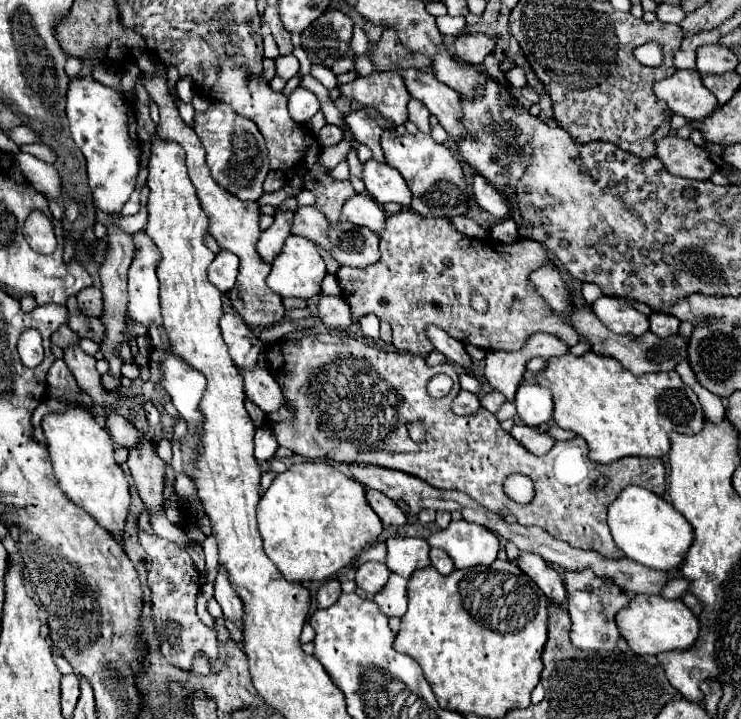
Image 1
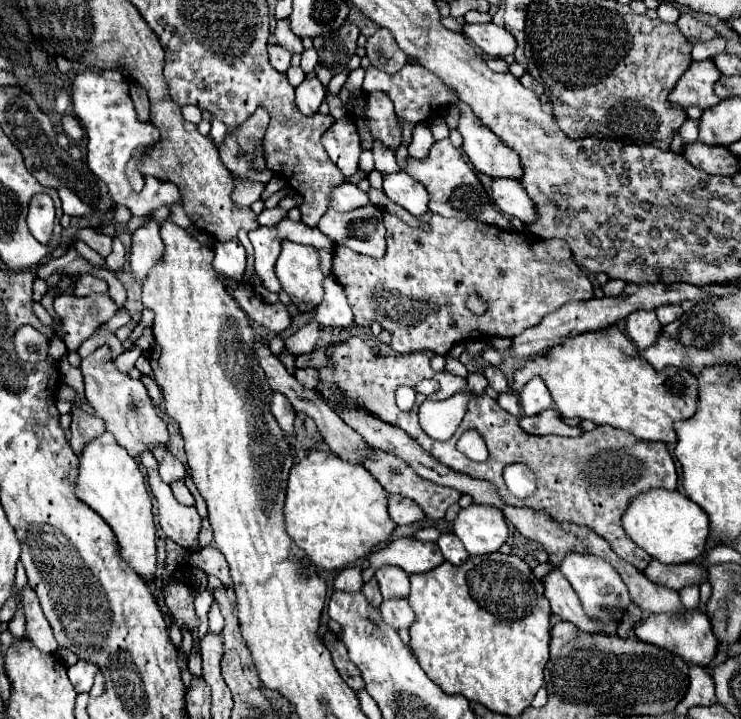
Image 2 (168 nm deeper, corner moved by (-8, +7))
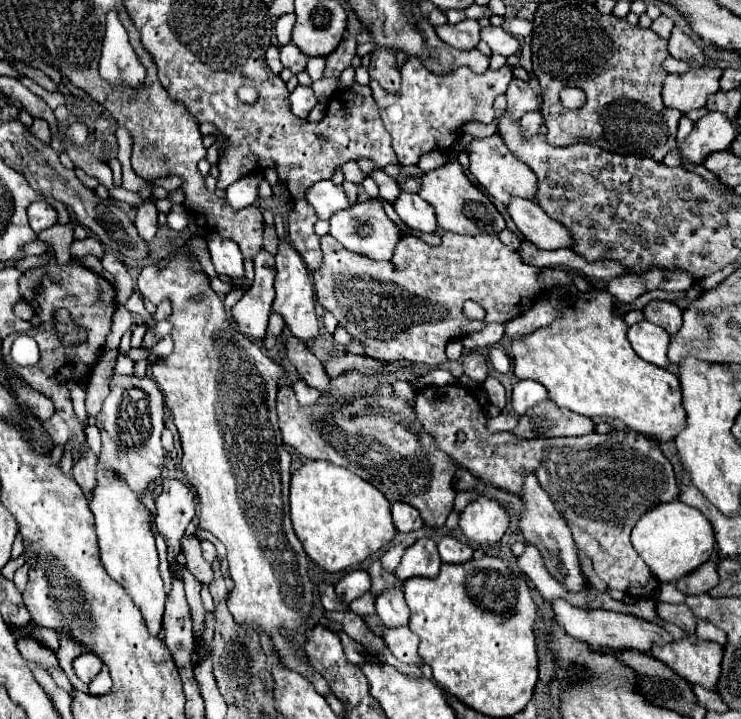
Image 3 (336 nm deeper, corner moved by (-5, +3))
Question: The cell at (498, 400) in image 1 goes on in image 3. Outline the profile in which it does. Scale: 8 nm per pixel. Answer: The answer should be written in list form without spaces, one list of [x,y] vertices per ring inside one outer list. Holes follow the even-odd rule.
[[[596,287],[588,293],[578,295],[576,301],[572,305],[566,305],[560,317],[556,317],[550,325],[512,339],[514,373],[518,379],[534,379],[542,383],[548,389],[548,397],[562,409],[566,407],[592,419],[620,419],[632,431],[646,433],[658,441],[670,441],[686,427],[686,411],[682,407],[678,377],[668,369],[640,359],[634,353],[626,337],[628,325],[624,323],[624,317],[616,313],[616,307],[616,299]]]

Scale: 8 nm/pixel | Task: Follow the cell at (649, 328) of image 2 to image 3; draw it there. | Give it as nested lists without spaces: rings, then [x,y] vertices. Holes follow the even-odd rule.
[[[646,319],[640,321],[638,325],[632,325],[628,329],[628,339],[632,343],[632,349],[648,363],[654,363],[658,367],[670,367],[670,359],[666,355],[670,335],[662,331],[662,327],[648,323]]]

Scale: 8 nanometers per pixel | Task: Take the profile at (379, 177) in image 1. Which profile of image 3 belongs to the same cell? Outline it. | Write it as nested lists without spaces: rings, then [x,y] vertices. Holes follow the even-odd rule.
[[[402,191],[398,201],[394,203],[394,209],[410,229],[424,231],[424,233],[436,233],[438,231],[434,207],[430,207],[430,203],[426,203],[420,195]]]

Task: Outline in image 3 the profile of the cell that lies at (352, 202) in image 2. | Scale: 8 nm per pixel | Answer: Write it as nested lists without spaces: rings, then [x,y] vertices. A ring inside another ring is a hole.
[[[318,181],[318,183],[314,183],[314,185],[306,191],[306,201],[314,207],[314,211],[316,211],[318,219],[330,219],[336,211],[350,207],[348,197],[346,197],[346,193],[344,193],[344,189],[342,189],[342,187],[336,187],[332,181]]]

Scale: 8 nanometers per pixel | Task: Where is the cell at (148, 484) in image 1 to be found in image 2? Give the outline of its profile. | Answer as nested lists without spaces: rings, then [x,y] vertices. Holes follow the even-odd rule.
[[[149,469],[149,485],[157,499],[159,525],[163,533],[185,549],[197,549],[197,533],[201,519],[195,507],[183,507],[171,493],[171,487],[161,481],[157,469]]]

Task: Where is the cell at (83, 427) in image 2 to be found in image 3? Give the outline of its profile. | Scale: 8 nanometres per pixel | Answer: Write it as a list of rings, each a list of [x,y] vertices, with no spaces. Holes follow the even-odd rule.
[[[86,447],[84,457],[74,463],[74,481],[82,487],[86,495],[92,495],[96,487],[96,463],[96,455],[90,451],[90,447]]]

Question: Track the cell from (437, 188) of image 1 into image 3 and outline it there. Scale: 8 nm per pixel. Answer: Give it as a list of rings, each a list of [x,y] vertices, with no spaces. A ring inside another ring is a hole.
[[[446,163],[444,167],[430,171],[420,179],[422,179],[422,189],[418,195],[434,207],[440,229],[462,233],[462,235],[500,233],[506,229],[506,221],[498,213],[494,203],[468,181],[468,177],[462,173],[462,167],[458,163]]]

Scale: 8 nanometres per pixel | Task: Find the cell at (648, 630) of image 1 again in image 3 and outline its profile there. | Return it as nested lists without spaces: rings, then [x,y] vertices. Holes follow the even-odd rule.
[[[688,635],[682,641],[652,649],[652,655],[666,663],[674,673],[692,685],[702,685],[708,691],[718,687],[720,663],[724,647],[710,641],[700,641],[696,635]]]

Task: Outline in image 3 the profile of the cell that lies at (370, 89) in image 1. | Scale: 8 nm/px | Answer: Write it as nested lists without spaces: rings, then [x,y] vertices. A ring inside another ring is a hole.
[[[408,57],[402,67],[402,89],[398,93],[388,95],[378,81],[370,81],[368,87],[378,103],[382,123],[392,137],[392,149],[396,151],[400,165],[416,165],[418,159],[430,151],[448,151],[460,137],[462,127],[470,121],[492,123],[492,103],[498,95],[506,93],[506,87],[514,77],[512,71],[514,67],[504,63],[496,71],[488,69],[484,75],[460,67],[448,77],[438,77],[426,71],[418,59]]]

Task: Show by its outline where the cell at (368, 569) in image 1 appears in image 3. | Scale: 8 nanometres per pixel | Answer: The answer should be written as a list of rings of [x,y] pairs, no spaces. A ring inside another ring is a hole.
[[[390,589],[376,599],[376,613],[386,627],[408,625],[410,619],[410,609],[404,601],[404,593],[398,589]]]

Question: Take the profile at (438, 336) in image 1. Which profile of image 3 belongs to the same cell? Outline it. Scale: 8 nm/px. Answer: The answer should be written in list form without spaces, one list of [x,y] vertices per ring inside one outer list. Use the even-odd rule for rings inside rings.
[[[488,377],[488,379],[482,383],[482,387],[486,389],[488,399],[490,399],[490,403],[492,403],[492,405],[496,405],[496,407],[500,407],[500,409],[504,409],[504,407],[506,407],[506,393],[504,393],[504,387],[500,385],[500,381],[498,381],[498,379]]]

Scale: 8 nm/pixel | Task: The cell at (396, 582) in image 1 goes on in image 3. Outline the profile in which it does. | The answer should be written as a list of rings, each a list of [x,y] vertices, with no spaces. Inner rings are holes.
[[[404,625],[402,629],[386,629],[384,641],[398,661],[416,667],[424,665],[418,655],[418,637],[408,629],[408,625]]]

